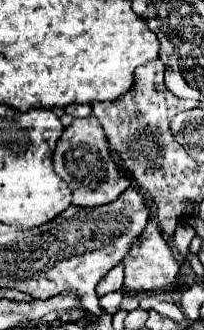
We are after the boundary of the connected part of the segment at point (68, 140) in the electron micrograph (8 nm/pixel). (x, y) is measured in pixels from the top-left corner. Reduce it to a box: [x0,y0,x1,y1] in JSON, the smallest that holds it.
[54,115,132,207]

